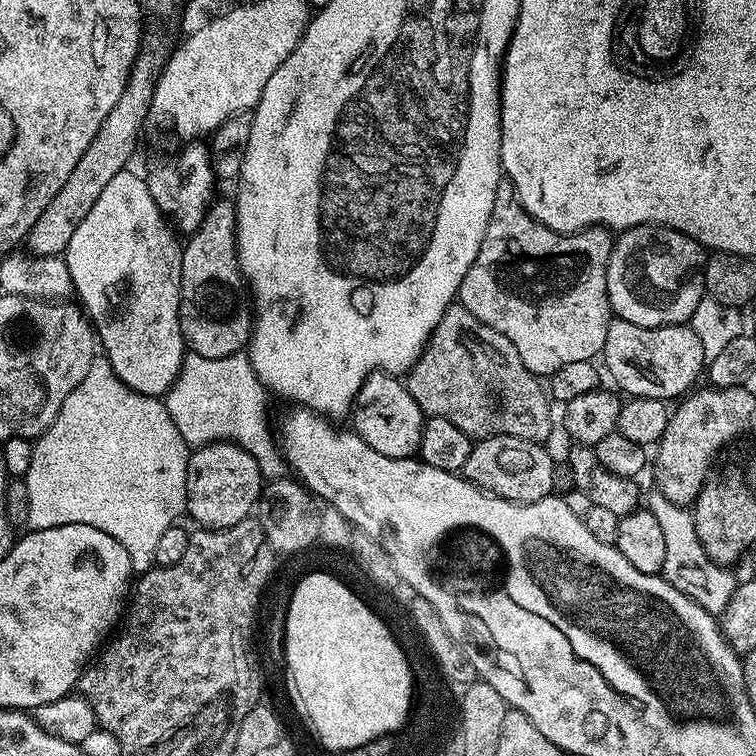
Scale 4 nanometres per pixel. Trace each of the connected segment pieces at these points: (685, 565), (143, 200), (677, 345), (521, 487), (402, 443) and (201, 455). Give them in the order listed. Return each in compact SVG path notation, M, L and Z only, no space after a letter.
M652 490L649 496L647 493L646 507L654 514L654 518L658 518L666 542L666 562L662 573L664 581L677 588L682 594L686 594L686 598L698 602L702 610L723 614L738 583L737 577L732 577L733 569L714 562L710 554L702 550L702 542L698 542L698 530L694 526L694 518L685 505L674 503L659 490Z
M132 170L114 174L102 189L98 202L82 218L70 246L62 253L68 263L75 295L86 313L103 355L110 362L114 374L132 392L163 397L172 389L186 355L184 335L180 329L180 253L181 241L170 227L169 221L150 198L148 181L143 175L135 176Z
M609 319L603 360L603 367L606 372L608 367L613 382L617 384L615 387L621 393L628 392L624 394L629 397L658 398L665 402L683 397L697 383L695 380L702 376L706 368L702 343L687 323L647 328L634 326L634 322Z
M485 436L477 439L470 450L470 458L466 458L466 466L462 469L462 475L476 487L484 492L491 492L493 496L501 496L510 502L529 504L538 502L542 498L553 495L552 479L556 472L552 469L552 456L547 452L544 444L535 444L522 438L513 436Z
M383 370L371 372L364 379L350 413L353 424L351 427L357 436L363 438L374 450L378 450L378 454L403 460L419 453L425 419L424 411L420 409L418 402L414 402L407 383L399 375Z
M228 440L203 444L188 458L184 503L187 515L192 515L200 528L229 528L249 519L266 483L264 475L254 454L242 450L242 446L231 444Z

